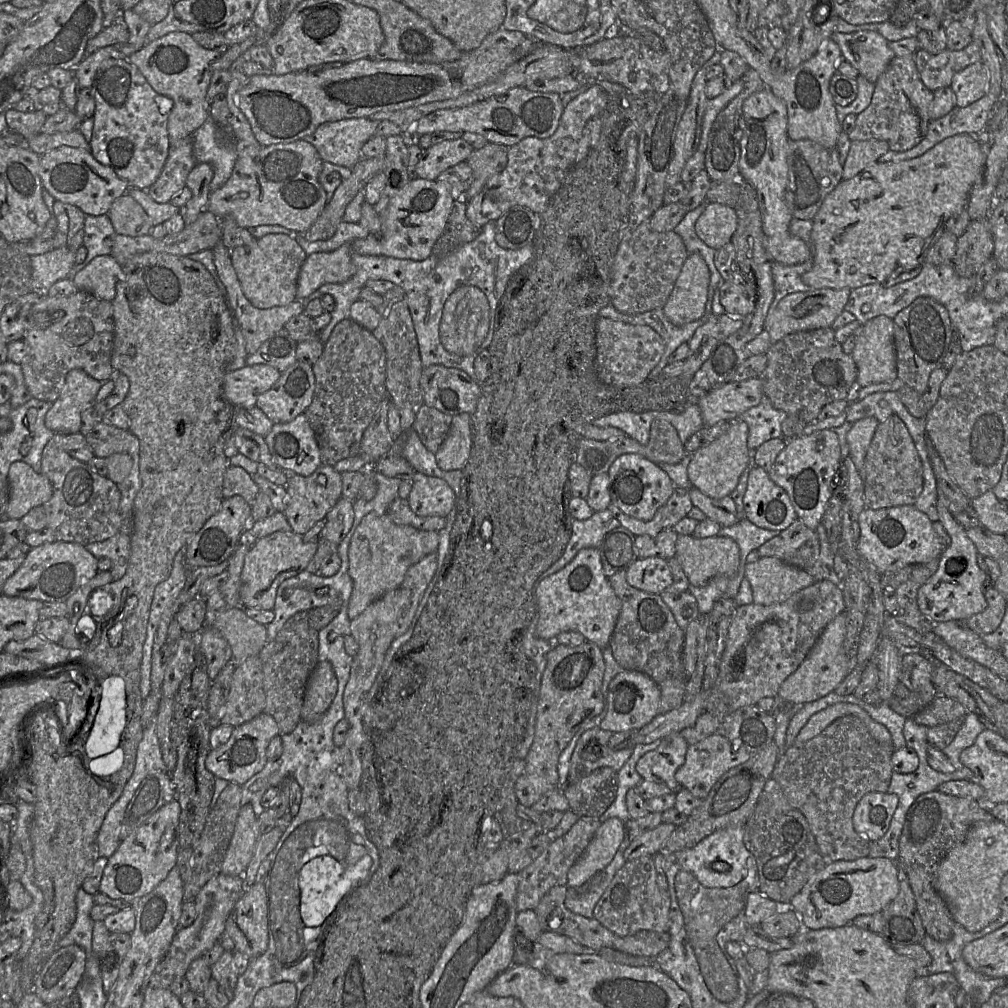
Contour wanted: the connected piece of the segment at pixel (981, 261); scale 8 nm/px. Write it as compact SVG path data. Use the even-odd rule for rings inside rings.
M971 220L966 231L958 237L957 249L952 259L955 272L965 278L976 275L992 257L993 249L994 240L988 220Z

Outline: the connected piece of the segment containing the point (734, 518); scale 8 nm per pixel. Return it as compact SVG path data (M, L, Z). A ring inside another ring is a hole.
M695 487L689 489L689 496L694 507L700 509L708 519L717 522L721 527L735 525L741 519L730 496L715 499Z

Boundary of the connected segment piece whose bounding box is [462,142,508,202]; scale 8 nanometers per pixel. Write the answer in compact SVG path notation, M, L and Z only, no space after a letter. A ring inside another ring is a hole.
M488 142L484 147L472 151L466 162L472 169L473 179L463 200L467 202L476 196L493 176L506 167L507 149L504 145Z

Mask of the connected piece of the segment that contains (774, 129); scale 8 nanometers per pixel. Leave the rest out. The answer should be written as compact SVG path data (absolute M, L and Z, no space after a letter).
M765 87L749 96L743 102L742 110L745 129L740 141L739 173L740 178L750 183L757 192L764 248L773 262L785 265L803 263L811 256L811 251L804 241L789 232L789 223L793 215L785 201L789 151L787 107L783 100Z

